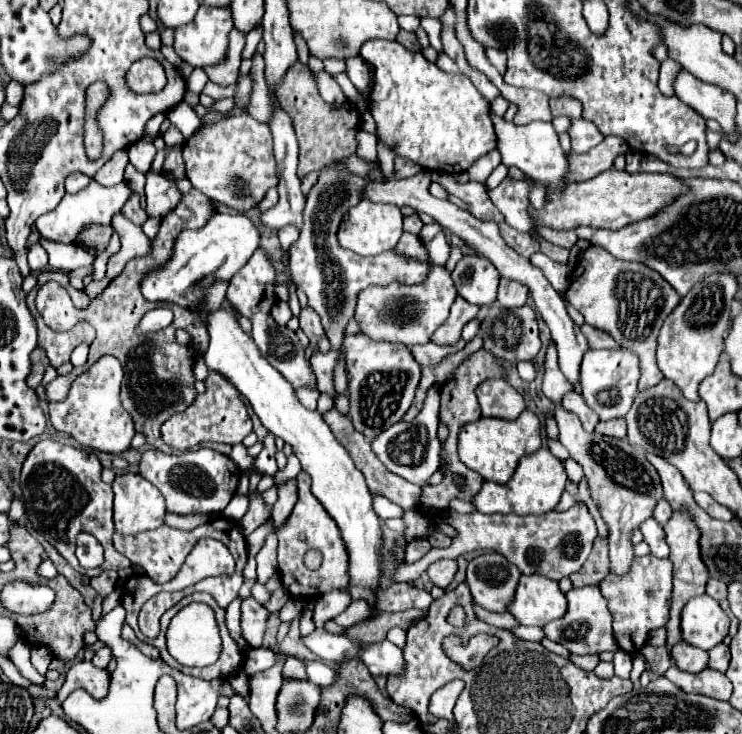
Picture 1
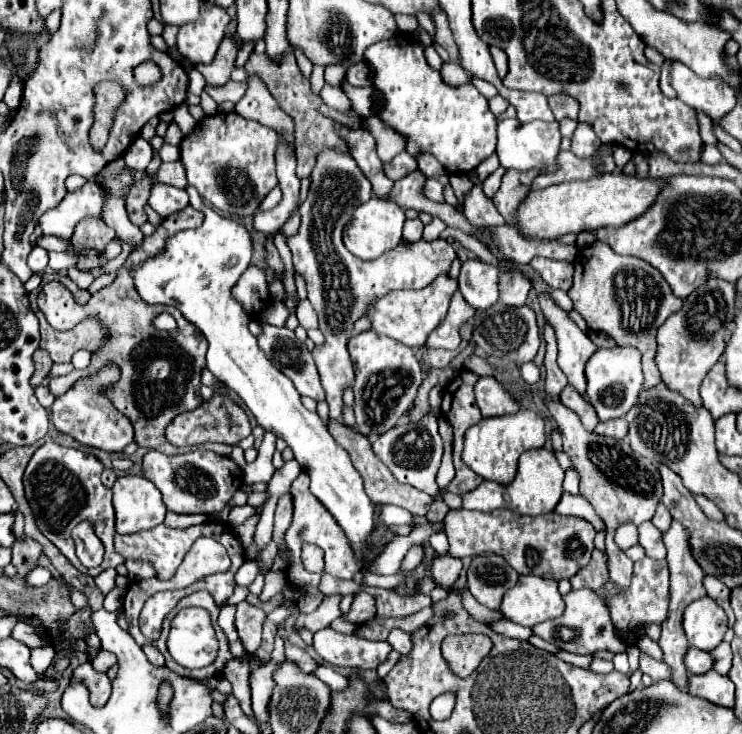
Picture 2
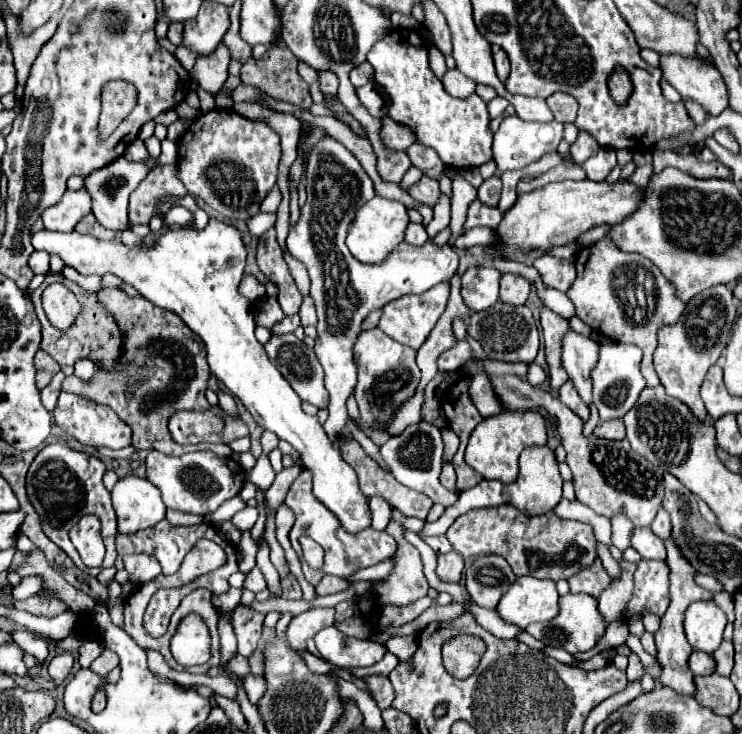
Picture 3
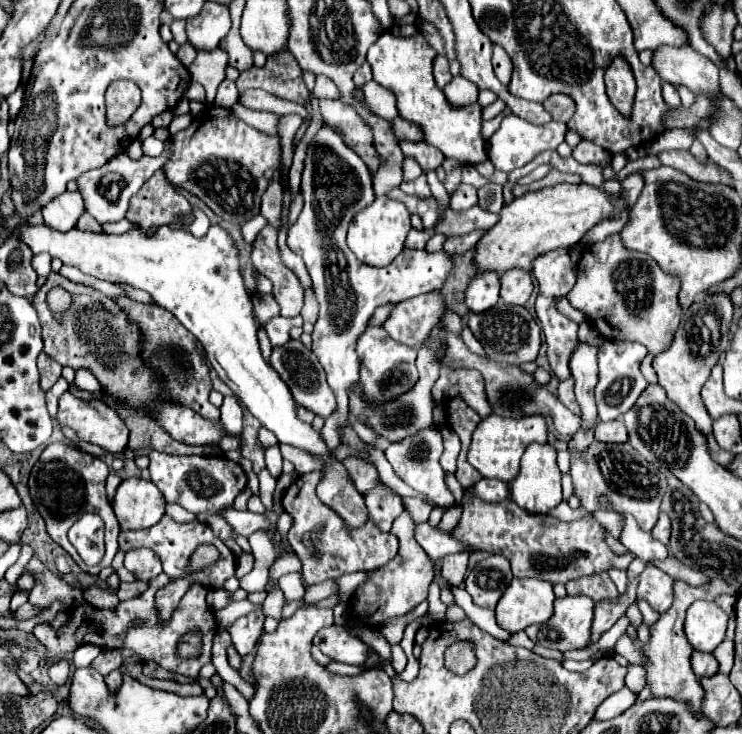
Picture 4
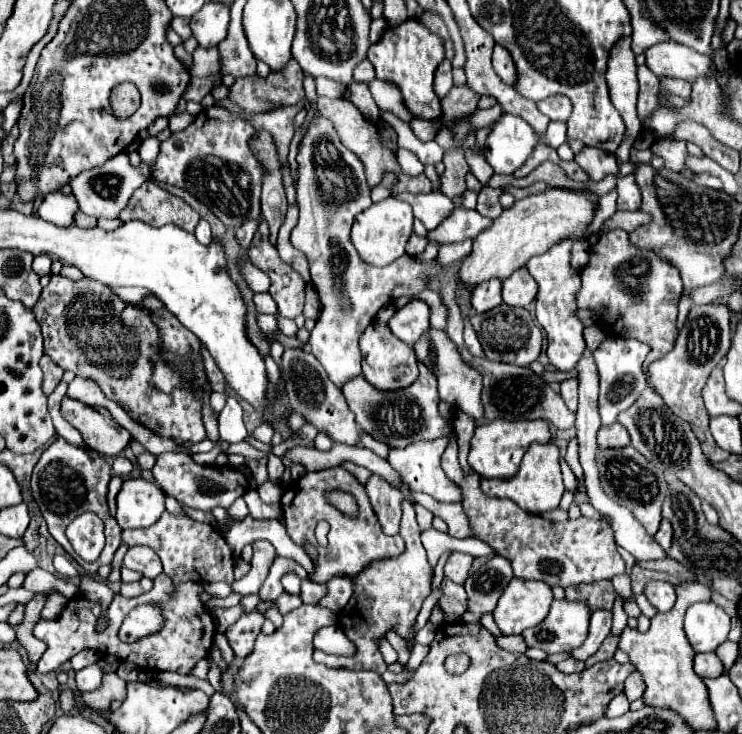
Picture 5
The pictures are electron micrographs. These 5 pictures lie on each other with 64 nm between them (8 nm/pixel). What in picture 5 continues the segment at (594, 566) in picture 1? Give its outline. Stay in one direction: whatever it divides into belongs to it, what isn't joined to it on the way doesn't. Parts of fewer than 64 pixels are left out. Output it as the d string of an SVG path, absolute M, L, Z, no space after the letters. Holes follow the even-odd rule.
M598 580L596 584L574 584L566 588L568 600L588 600L590 608L612 608L616 600L616 590L610 580Z

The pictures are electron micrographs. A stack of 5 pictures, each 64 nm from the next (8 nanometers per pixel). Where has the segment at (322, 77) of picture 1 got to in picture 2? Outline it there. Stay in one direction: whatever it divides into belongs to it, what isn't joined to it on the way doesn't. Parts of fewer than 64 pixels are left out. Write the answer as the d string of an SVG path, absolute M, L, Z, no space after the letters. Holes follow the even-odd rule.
M326 82L320 96L322 96L322 100L324 100L330 108L336 108L336 110L340 110L340 112L350 112L350 100L348 100L348 96L342 92L340 86L332 86L332 84Z

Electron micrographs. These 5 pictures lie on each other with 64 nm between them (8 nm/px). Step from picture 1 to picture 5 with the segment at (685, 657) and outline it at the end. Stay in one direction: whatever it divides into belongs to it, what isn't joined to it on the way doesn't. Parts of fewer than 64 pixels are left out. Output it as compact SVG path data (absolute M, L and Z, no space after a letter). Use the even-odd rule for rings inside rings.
M708 652L708 654L696 654L694 672L700 678L716 678L724 672L724 668L722 668L722 662L718 660L718 656L714 652Z

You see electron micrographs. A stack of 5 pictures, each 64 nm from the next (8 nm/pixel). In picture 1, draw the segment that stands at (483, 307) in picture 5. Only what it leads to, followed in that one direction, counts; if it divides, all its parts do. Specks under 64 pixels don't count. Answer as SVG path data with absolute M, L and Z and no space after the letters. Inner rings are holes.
M466 254L452 270L452 280L464 300L484 306L496 300L500 274L488 258L480 254Z

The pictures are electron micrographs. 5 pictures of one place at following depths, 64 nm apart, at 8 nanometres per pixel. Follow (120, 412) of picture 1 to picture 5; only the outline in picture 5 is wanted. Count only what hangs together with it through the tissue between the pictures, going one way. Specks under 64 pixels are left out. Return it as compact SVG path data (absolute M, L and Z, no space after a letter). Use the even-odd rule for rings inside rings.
M64 396L60 412L62 418L82 434L84 442L100 454L118 456L132 438L130 432L122 428L106 408L88 406L80 400Z

